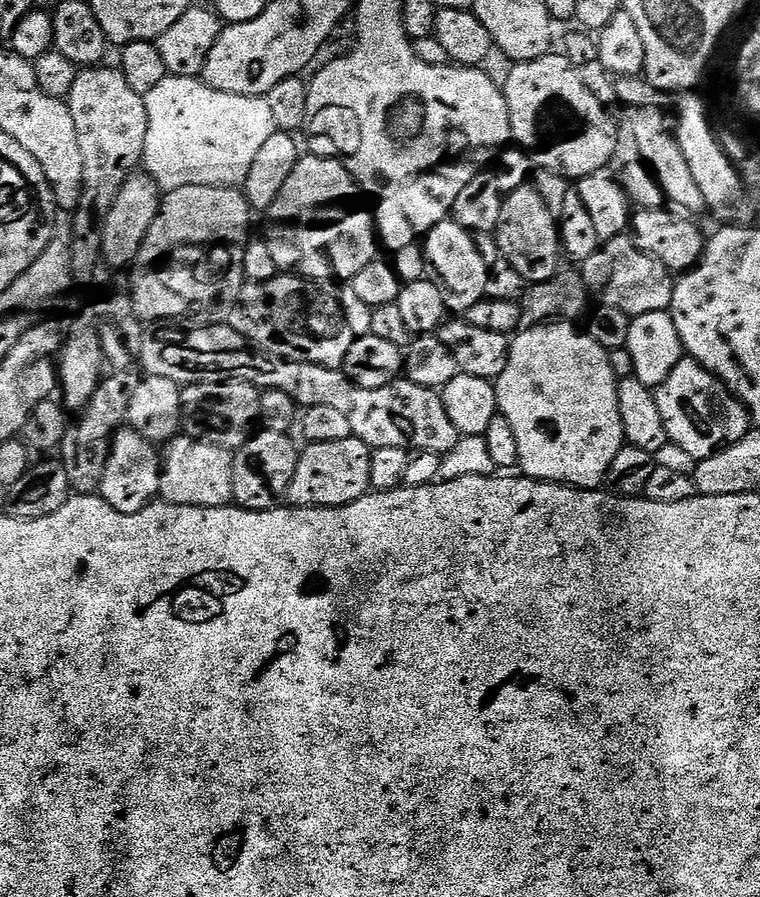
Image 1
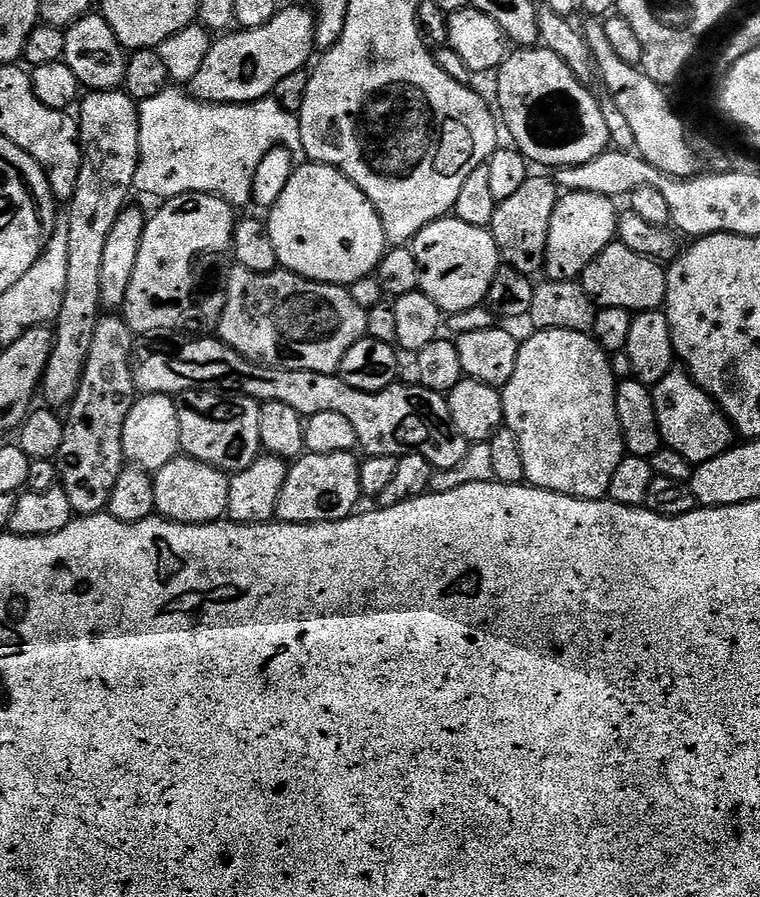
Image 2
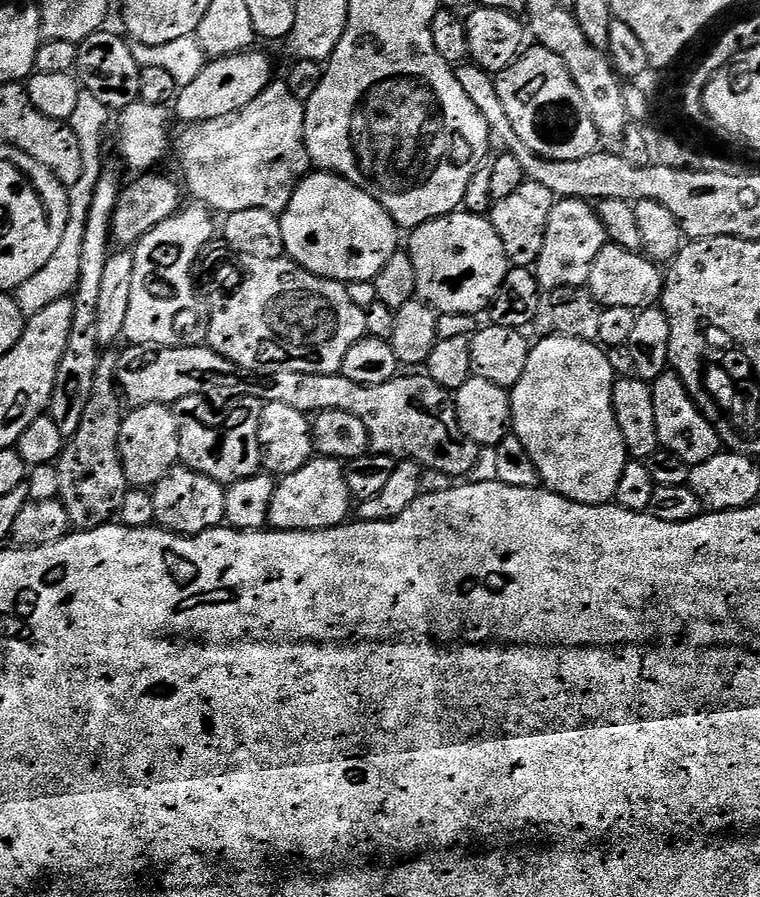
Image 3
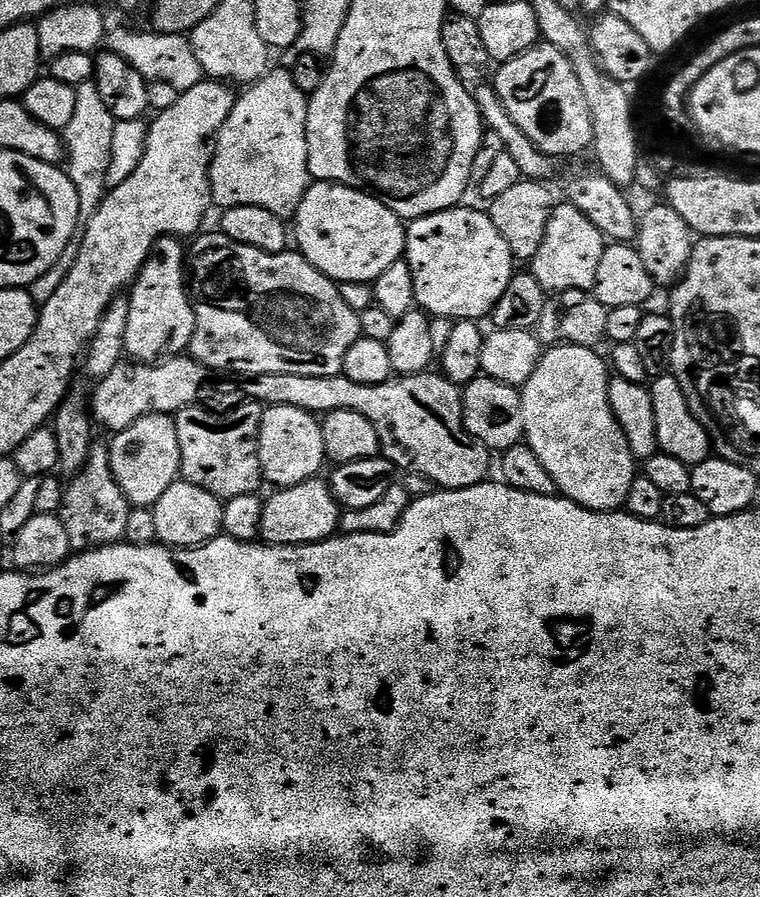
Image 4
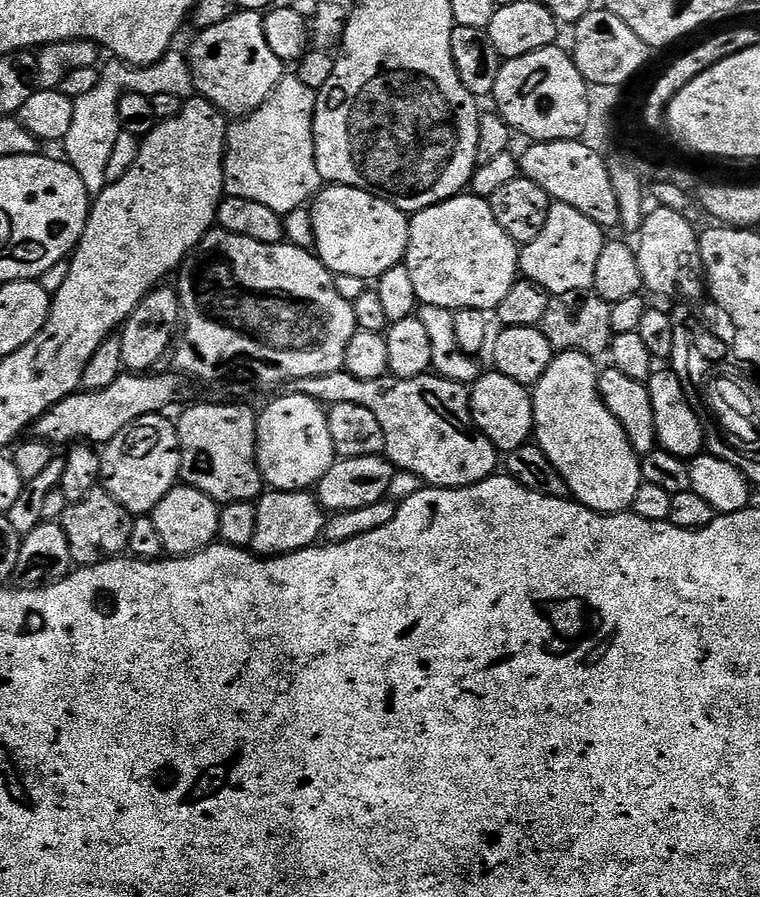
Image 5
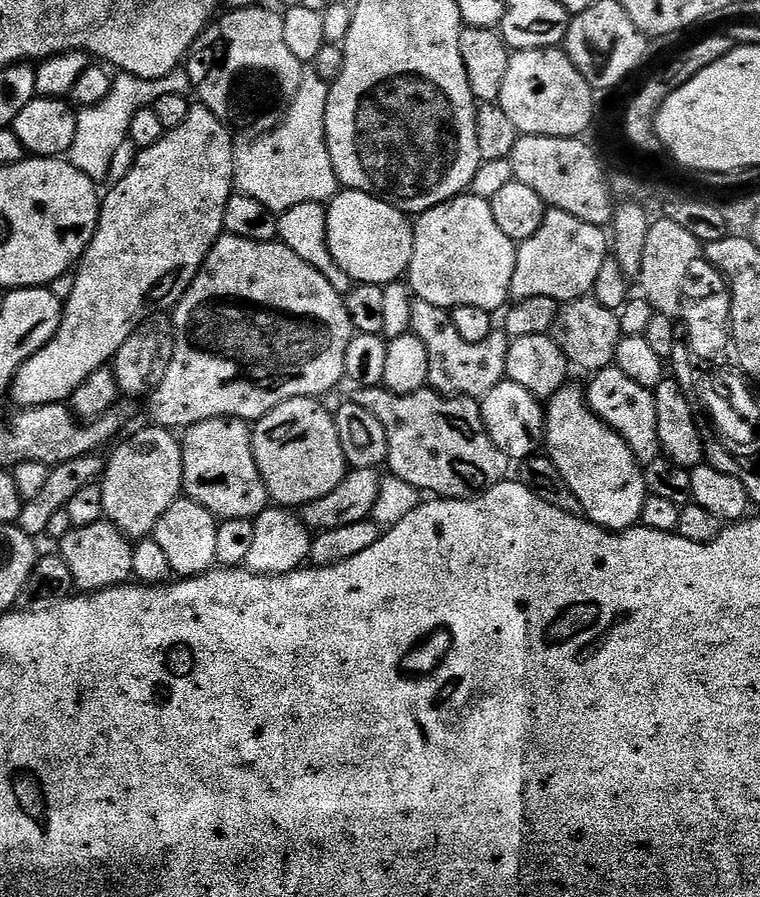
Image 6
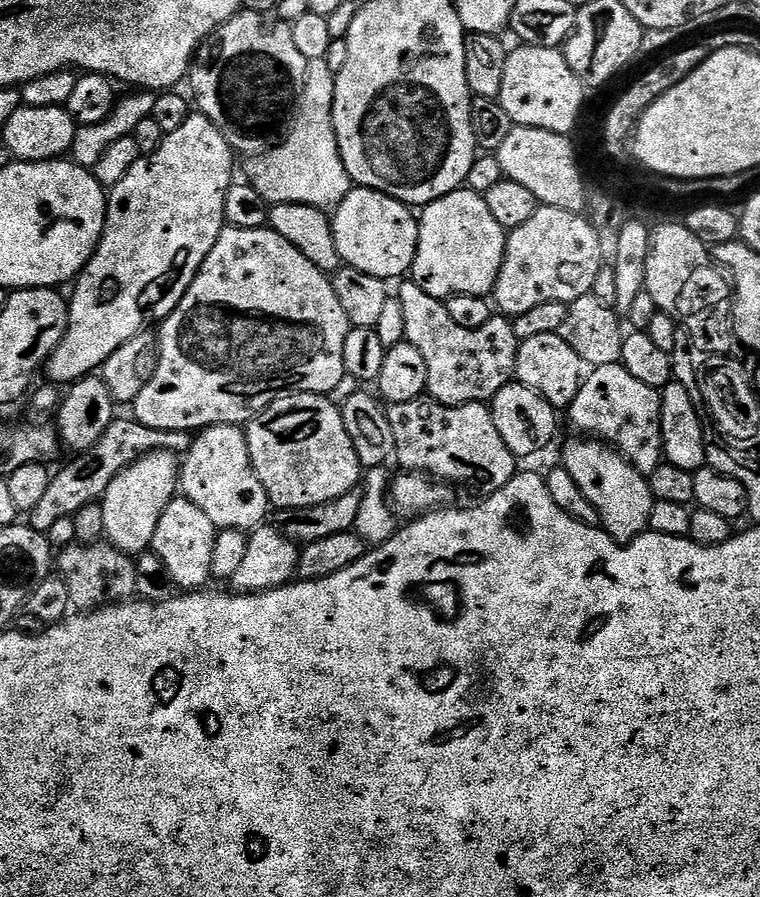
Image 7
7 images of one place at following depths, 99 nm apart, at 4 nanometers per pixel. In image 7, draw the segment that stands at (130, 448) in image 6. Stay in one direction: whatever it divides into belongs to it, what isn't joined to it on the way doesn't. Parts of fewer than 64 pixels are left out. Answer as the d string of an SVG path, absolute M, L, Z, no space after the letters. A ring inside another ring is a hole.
M149 452L141 460L136 460L131 467L118 474L114 482L110 482L100 504L107 543L133 558L149 551L154 530L158 530L158 518L162 518L162 510L166 510L166 506L170 506L177 496L178 460L175 455Z

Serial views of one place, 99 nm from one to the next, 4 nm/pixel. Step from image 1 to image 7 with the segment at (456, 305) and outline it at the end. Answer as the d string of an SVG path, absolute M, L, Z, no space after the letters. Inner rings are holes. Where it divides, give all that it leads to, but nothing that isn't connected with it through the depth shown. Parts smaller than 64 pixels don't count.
M467 186L458 188L434 202L423 205L418 219L418 250L412 263L410 279L422 286L422 290L426 290L430 298L438 298L445 302L451 296L487 297L495 289L498 274L502 270L506 229L494 222L494 214L490 214L490 206L486 206L483 195L470 191Z

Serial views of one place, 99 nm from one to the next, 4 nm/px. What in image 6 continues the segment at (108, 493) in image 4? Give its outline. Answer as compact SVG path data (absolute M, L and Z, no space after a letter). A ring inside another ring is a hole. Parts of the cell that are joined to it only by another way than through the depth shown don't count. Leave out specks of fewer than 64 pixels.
M107 519L100 520L81 528L72 527L58 541L58 555L68 567L68 575L81 593L100 592L103 588L115 588L133 579L134 550L133 541L109 524Z

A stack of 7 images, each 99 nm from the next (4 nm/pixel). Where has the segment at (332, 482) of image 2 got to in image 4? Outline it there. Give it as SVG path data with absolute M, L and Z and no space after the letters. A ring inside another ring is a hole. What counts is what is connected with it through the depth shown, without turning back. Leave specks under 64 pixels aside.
M305 478L289 488L280 488L272 497L264 500L264 513L260 523L263 539L273 543L307 543L314 540L327 540L337 531L342 515L341 505L336 503L336 496L327 483L320 478Z

